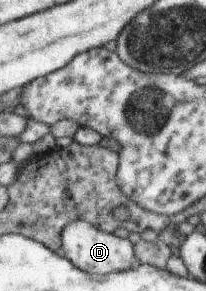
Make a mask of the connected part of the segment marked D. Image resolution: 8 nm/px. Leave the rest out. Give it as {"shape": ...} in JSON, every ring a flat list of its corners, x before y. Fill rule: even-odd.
{"shape":[[77,220,62,234,62,246,59,251,79,268,95,275,106,275,133,268,137,264,137,254,131,240,120,238,117,234,104,231,91,221]]}

